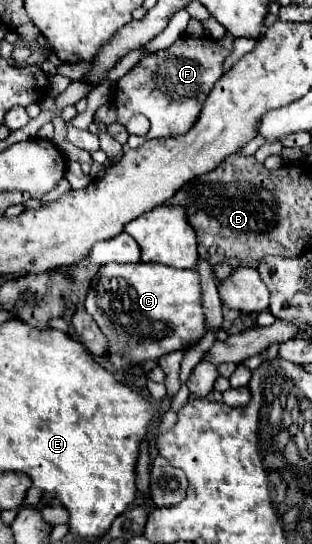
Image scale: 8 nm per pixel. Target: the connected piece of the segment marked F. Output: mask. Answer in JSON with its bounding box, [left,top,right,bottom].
[113,36,227,148]

